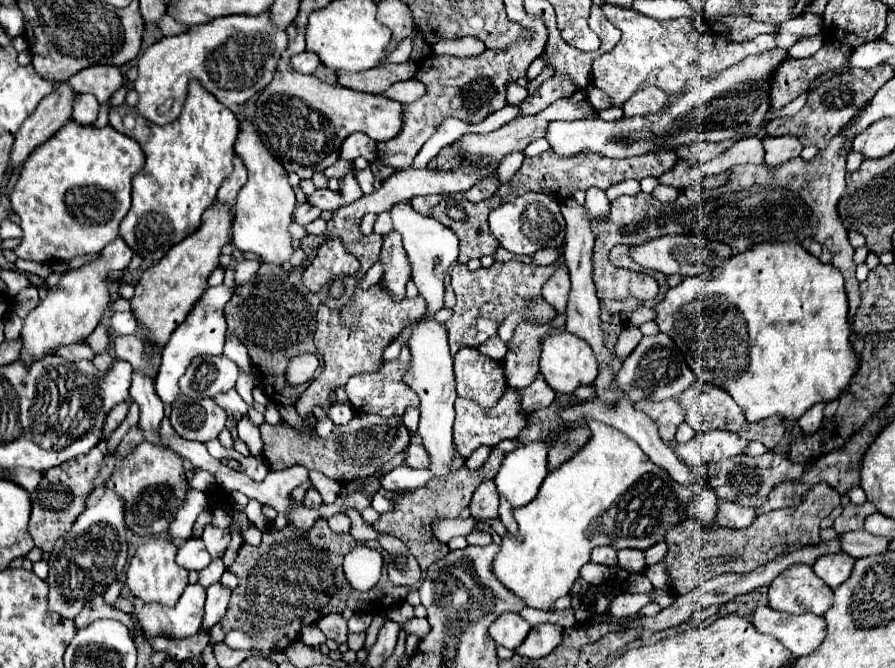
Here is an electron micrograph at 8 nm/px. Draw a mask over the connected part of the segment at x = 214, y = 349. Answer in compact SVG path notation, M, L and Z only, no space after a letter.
M195 304L195 308L191 310L191 316L185 318L185 322L171 334L171 340L165 344L163 348L163 362L157 374L157 394L161 396L163 402L173 404L177 400L177 396L181 394L179 388L179 378L185 374L187 366L191 364L191 358L195 356L203 356L203 354L221 354L223 352L223 342L225 342L225 318L223 312L217 312L213 308L205 308L203 304Z

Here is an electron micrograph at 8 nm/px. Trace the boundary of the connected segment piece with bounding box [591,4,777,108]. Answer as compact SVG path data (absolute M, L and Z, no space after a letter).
M605 4L603 12L607 20L611 20L623 32L623 36L609 54L603 54L593 62L591 84L603 90L611 98L611 106L617 108L621 108L621 104L631 94L646 84L663 88L669 94L677 94L693 78L713 78L723 70L739 64L747 56L757 56L761 52L777 48L777 34L759 34L753 40L744 42L721 38L721 42L717 44L717 38L705 20L679 18L659 22L655 18L647 18L633 8L613 8L611 4Z

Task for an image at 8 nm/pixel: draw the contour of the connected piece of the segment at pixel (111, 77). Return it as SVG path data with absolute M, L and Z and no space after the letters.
M97 64L71 76L69 84L73 84L75 92L89 92L103 104L123 86L123 74L119 66Z

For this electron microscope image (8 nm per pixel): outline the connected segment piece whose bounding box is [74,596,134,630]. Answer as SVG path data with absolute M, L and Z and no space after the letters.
M97 596L97 598L93 598L93 600L87 600L87 604L83 607L83 610L75 618L74 622L76 630L86 627L98 619L119 620L130 630L134 626L134 622L129 614L109 606L104 601L103 596Z

